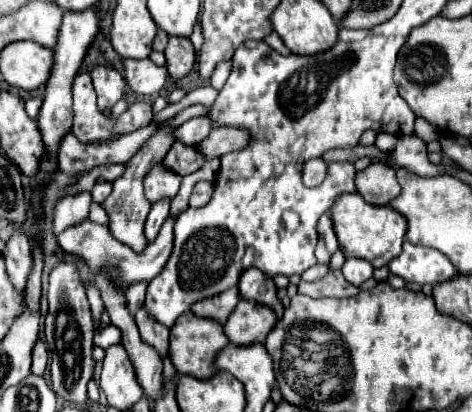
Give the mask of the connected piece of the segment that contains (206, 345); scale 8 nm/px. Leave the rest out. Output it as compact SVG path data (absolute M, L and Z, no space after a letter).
M192 311L184 313L174 327L170 329L170 359L178 373L192 375L196 379L210 379L216 375L214 359L222 347L226 347L230 341L224 335L224 327L214 319L196 317Z

